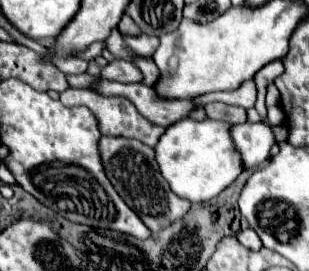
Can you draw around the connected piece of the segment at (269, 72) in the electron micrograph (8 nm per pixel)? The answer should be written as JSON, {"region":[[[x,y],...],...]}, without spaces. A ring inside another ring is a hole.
{"region":[[[272,61],[268,65],[264,65],[264,69],[260,69],[254,77],[256,85],[258,85],[258,101],[256,101],[256,111],[266,117],[266,107],[264,107],[264,95],[266,95],[266,87],[268,83],[272,83],[280,73],[284,71],[282,67],[282,61]]]}

